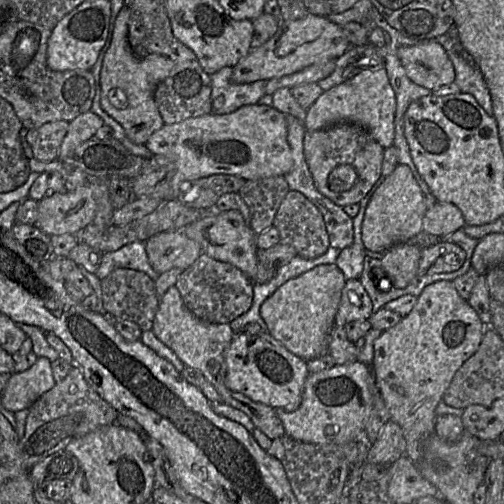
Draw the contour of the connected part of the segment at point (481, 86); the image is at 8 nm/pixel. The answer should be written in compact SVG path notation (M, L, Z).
M446 33L430 40L438 42L445 48L455 69L454 83L458 85L460 92L472 95L483 109L493 116L491 95L482 73L456 51L453 37Z

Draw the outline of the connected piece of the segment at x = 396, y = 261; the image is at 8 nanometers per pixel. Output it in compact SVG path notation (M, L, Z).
M407 241L391 247L386 252L380 252L380 253L385 253L383 259L381 259L381 266L385 268L386 271L388 272L388 275L392 282L391 284L394 287L405 288L418 277L418 268L419 268L419 262L421 259L422 249L423 247L420 247L419 245L416 245Z

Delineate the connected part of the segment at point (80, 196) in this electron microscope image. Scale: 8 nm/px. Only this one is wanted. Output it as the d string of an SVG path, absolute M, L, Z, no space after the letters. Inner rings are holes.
M83 185L38 201L38 217L34 225L50 236L75 235L94 221L96 212L95 189Z

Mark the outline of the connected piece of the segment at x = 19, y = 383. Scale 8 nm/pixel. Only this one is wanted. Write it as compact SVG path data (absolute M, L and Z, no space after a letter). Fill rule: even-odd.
M38 357L29 369L11 373L9 381L1 392L2 404L13 413L29 409L56 383L52 374L51 361L46 357Z

